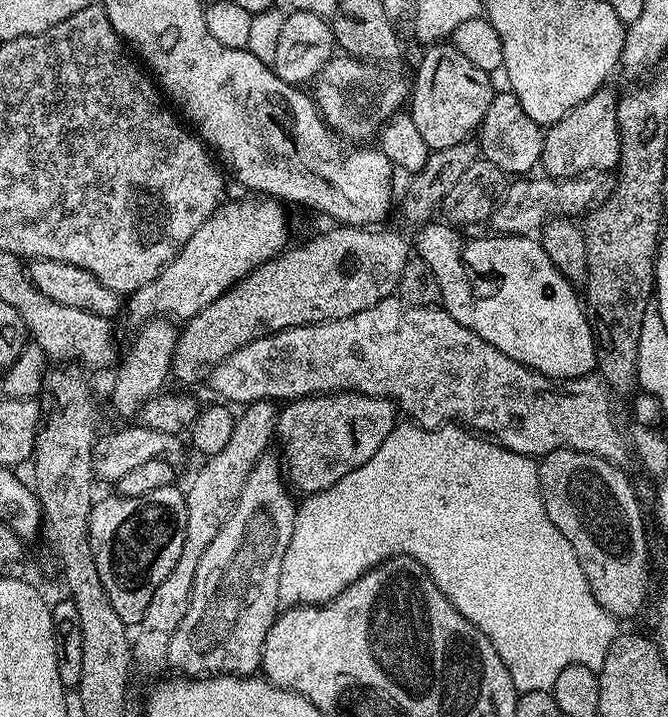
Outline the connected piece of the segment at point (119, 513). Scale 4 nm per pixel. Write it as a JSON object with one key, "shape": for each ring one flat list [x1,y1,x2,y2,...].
{"shape":[[162,486,162,490,154,490,154,494,146,494,142,498,111,494,105,500,97,499,93,503,88,519,88,537,94,566,98,566,98,578,102,578,110,606,114,606,118,618,129,626,136,625,142,618,154,590,162,586,162,578,174,570,174,562,178,562,178,554,182,554,182,538,186,538,186,502,185,493,181,489,179,492,178,488]]}

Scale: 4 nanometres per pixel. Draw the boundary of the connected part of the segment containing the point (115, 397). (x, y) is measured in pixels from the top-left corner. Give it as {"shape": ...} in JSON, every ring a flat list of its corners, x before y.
{"shape":[[156,318,151,322,142,324,137,332,140,333,137,334,136,341,129,346,128,353,126,353,125,356,123,353,122,359,115,369,115,372,117,372,116,381,112,384,112,408,120,416,135,417,137,413,139,413,141,407,163,389,160,387,163,386,164,379,169,379,172,366,172,351,176,348,178,328,175,323,165,322,163,319]]}

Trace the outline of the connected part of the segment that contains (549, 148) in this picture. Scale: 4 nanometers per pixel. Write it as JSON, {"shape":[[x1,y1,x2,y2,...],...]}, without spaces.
{"shape":[[605,86,590,94,586,102,574,106,570,114,566,114,545,131,540,164,549,177,562,180,583,172,607,173,608,168,615,169,619,165,620,127,616,117,618,96,610,89,611,87]]}

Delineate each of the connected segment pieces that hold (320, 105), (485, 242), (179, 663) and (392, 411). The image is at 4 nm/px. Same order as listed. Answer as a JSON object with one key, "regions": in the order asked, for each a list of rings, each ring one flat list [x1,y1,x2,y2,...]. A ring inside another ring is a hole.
{"regions":[[[347,54,333,55,326,61,310,88,320,117,345,142,368,142,392,116,405,107,410,96,410,84,400,76,379,72,372,62,357,60]],[[429,222,414,236,414,252,434,270,440,287,440,304,466,330,474,330,478,338,490,342,494,350,502,350,506,358,514,358,527,368,533,368,552,380,573,380,587,376,596,367,596,343,588,325,577,289,557,270,539,239,532,236,463,236,463,231,447,223]],[[265,454,254,462,254,468,242,486,242,494,238,494,236,504,232,507,230,518,226,518,222,530,218,530,218,538,210,542,206,554,202,554,202,562,198,562,190,606,186,610,186,618,182,618,182,626,174,630,167,662,169,669,177,668,180,671,177,673,185,677,207,678,221,674,251,676,260,668,266,634,276,621,281,607,278,590,282,558,294,534,298,507,297,501,292,501,293,493,282,475,281,457,272,455]],[[327,392,325,396,287,401,276,418,276,436,286,465,287,483,300,494,334,486,338,478,346,478,350,470,358,470,362,462,370,462,374,450,386,442,397,423,398,408,393,401,361,392]]]}

